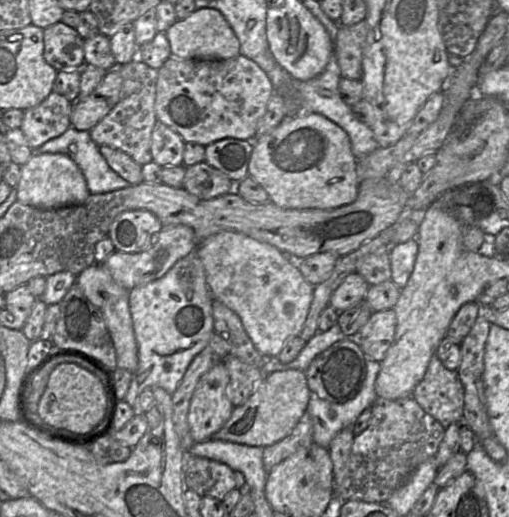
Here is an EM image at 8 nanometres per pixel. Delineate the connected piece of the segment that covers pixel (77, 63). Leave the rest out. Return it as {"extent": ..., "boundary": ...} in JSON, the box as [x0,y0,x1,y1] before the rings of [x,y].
{"extent":[44,22,86,71],"boundary":[[[58,22],[44,29],[45,61],[56,71],[79,70],[86,65],[84,39],[75,28]]]}

